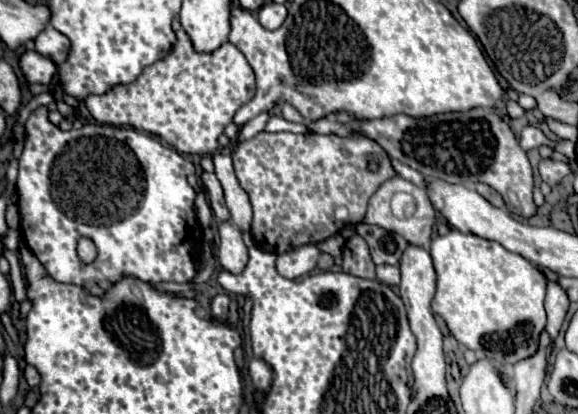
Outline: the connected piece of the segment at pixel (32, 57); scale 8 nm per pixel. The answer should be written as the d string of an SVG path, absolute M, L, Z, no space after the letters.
M23 52L19 56L19 68L29 84L39 82L39 84L49 84L51 78L55 76L55 62L47 60L45 56L39 56L37 52Z

